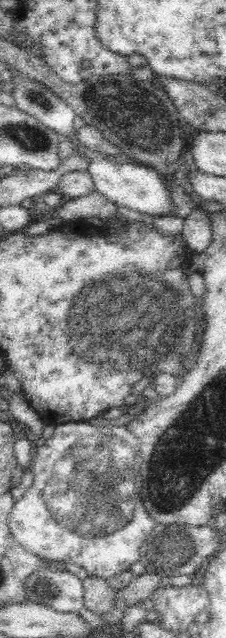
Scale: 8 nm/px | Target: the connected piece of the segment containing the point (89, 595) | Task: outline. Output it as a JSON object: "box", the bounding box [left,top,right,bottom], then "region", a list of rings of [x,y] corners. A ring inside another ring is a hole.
{"box":[82,576,117,615],"region":[[[86,576],[82,585],[84,588],[84,605],[86,609],[102,615],[112,611],[114,597],[116,597],[117,586],[110,581],[96,576]]]}

